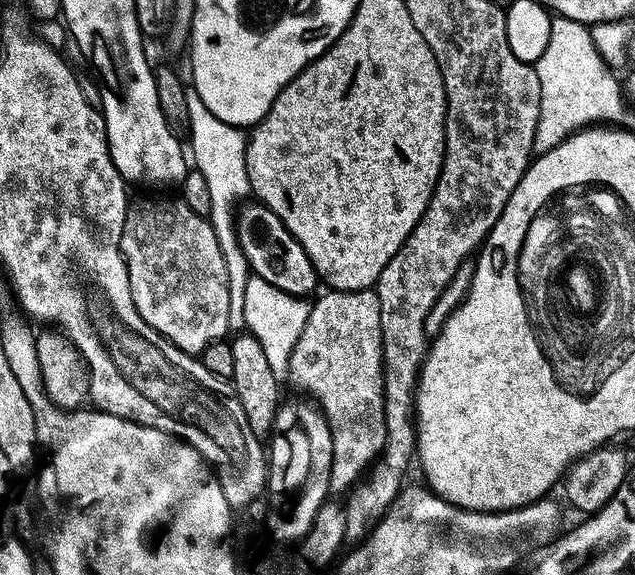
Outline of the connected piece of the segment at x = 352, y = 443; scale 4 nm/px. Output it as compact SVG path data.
M329 291L326 294L326 297L318 296L316 298L317 305L315 303L311 308L310 318L307 319L302 338L299 339L294 353L290 355L287 381L301 392L298 394L312 399L317 408L325 414L333 440L333 470L329 488L334 494L345 495L373 468L387 443L383 337L379 299L376 292L338 293Z

